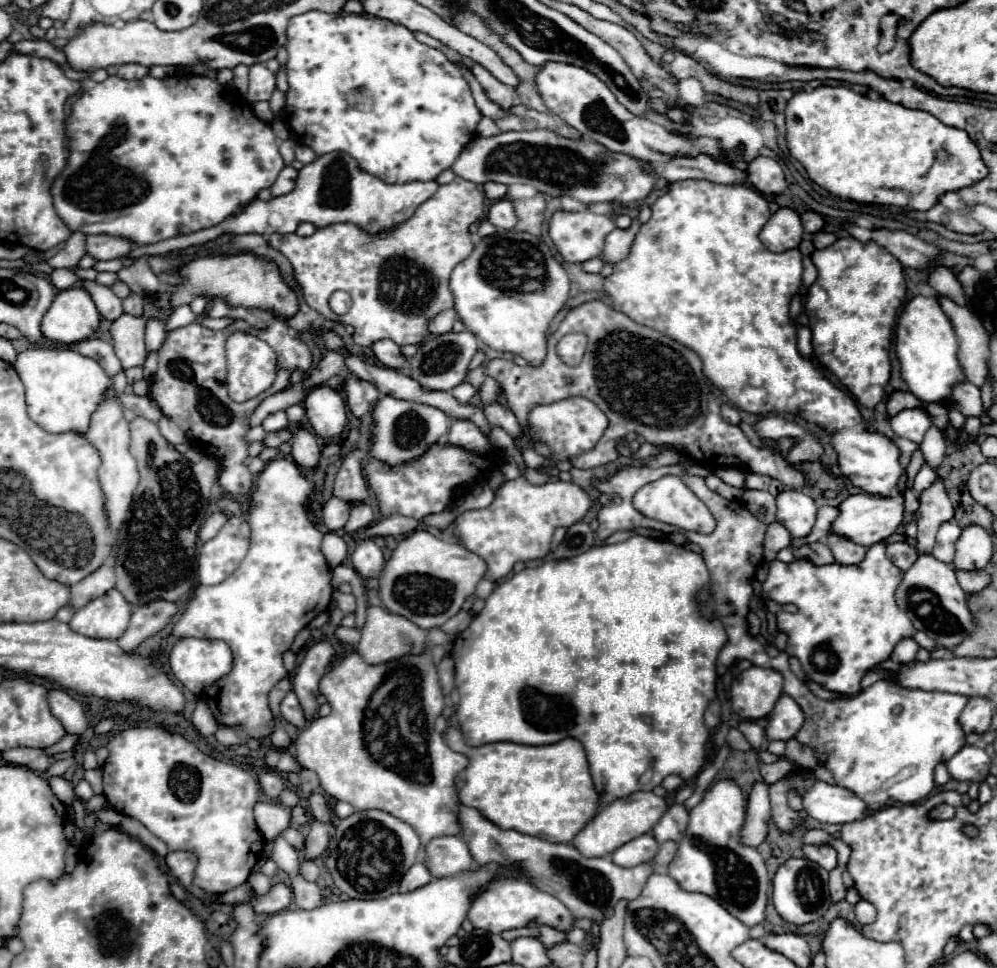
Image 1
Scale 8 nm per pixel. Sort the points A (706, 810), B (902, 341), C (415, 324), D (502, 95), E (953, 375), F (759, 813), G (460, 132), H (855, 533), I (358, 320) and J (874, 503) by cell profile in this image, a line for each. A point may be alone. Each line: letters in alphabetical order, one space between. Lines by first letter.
A
B E
C I
D
F
G
H J

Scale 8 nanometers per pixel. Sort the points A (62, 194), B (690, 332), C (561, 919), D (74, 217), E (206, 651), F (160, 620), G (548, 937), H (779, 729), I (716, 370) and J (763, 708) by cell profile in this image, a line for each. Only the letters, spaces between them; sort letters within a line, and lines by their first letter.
A D
B I
C
E
F
G
H
J

